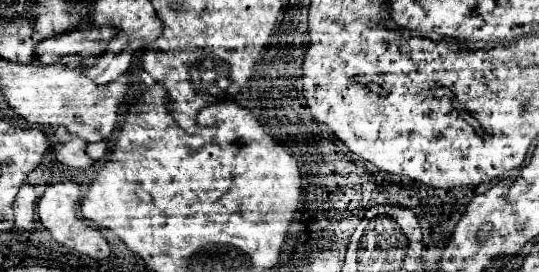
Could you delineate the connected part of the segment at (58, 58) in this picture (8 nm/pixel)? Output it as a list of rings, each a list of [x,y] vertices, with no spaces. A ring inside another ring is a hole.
[[[108,26],[58,34],[38,42],[34,48],[34,58],[40,64],[76,66],[82,62],[90,62],[90,58],[98,58],[98,54],[104,50],[104,46],[116,32],[116,28]]]

